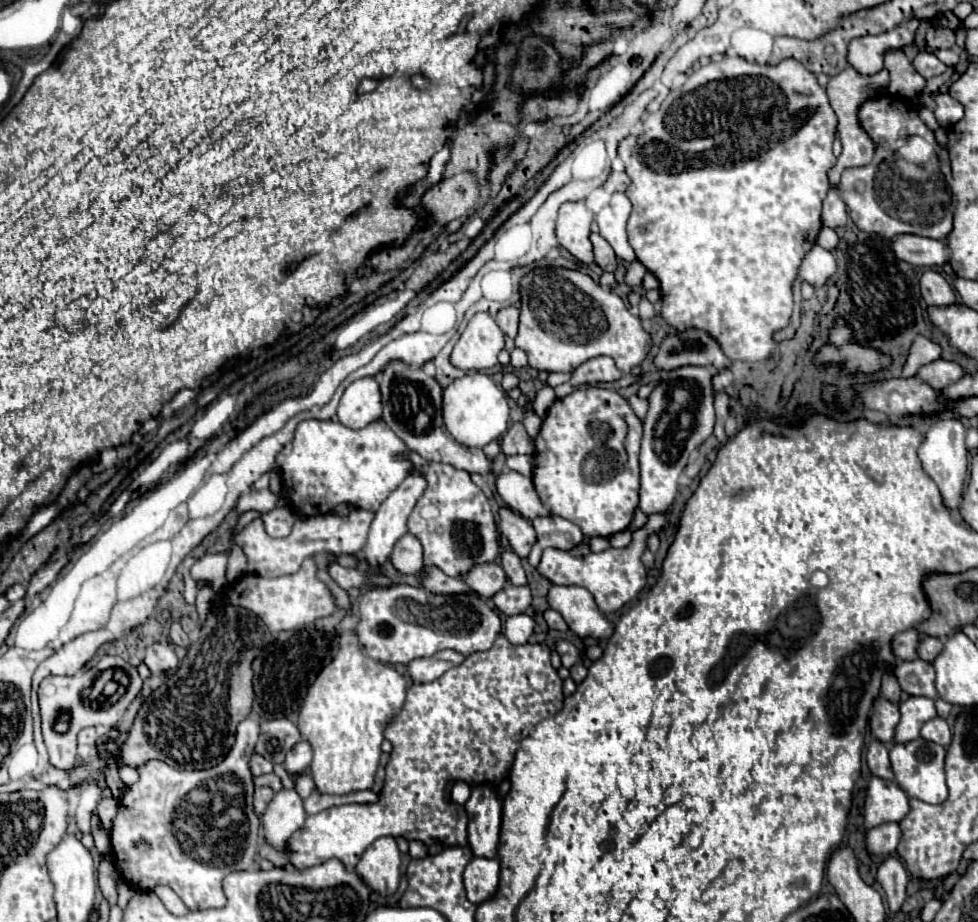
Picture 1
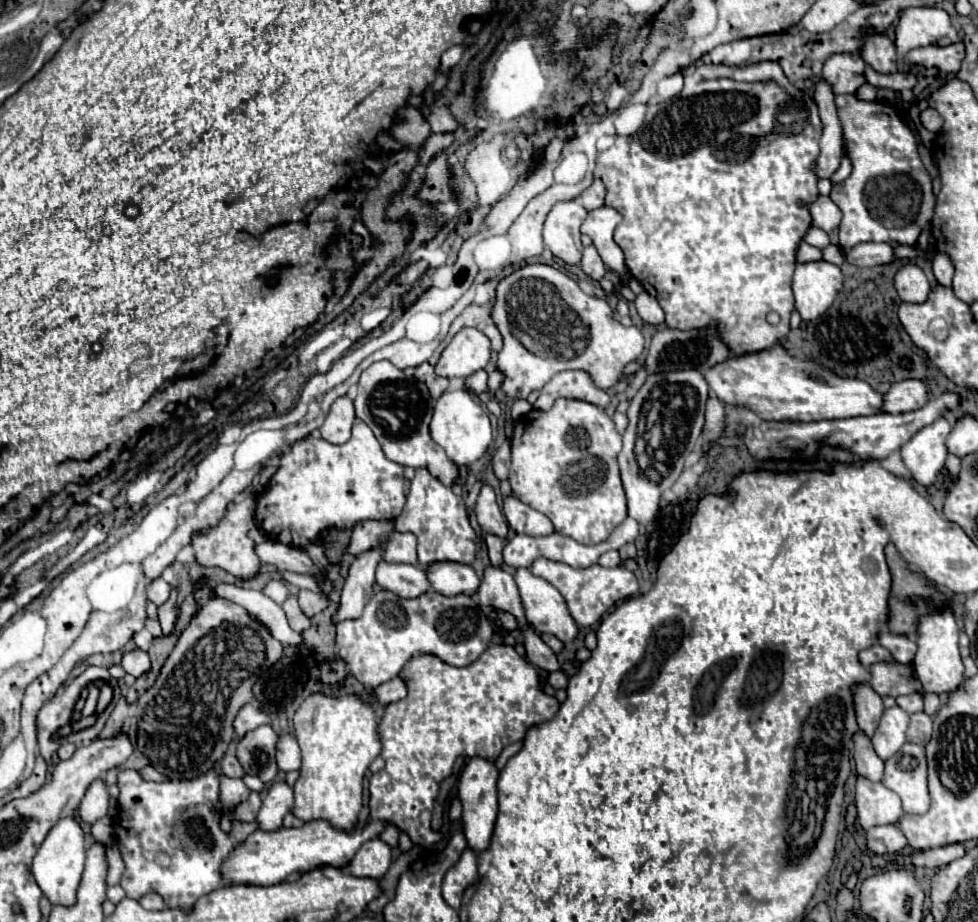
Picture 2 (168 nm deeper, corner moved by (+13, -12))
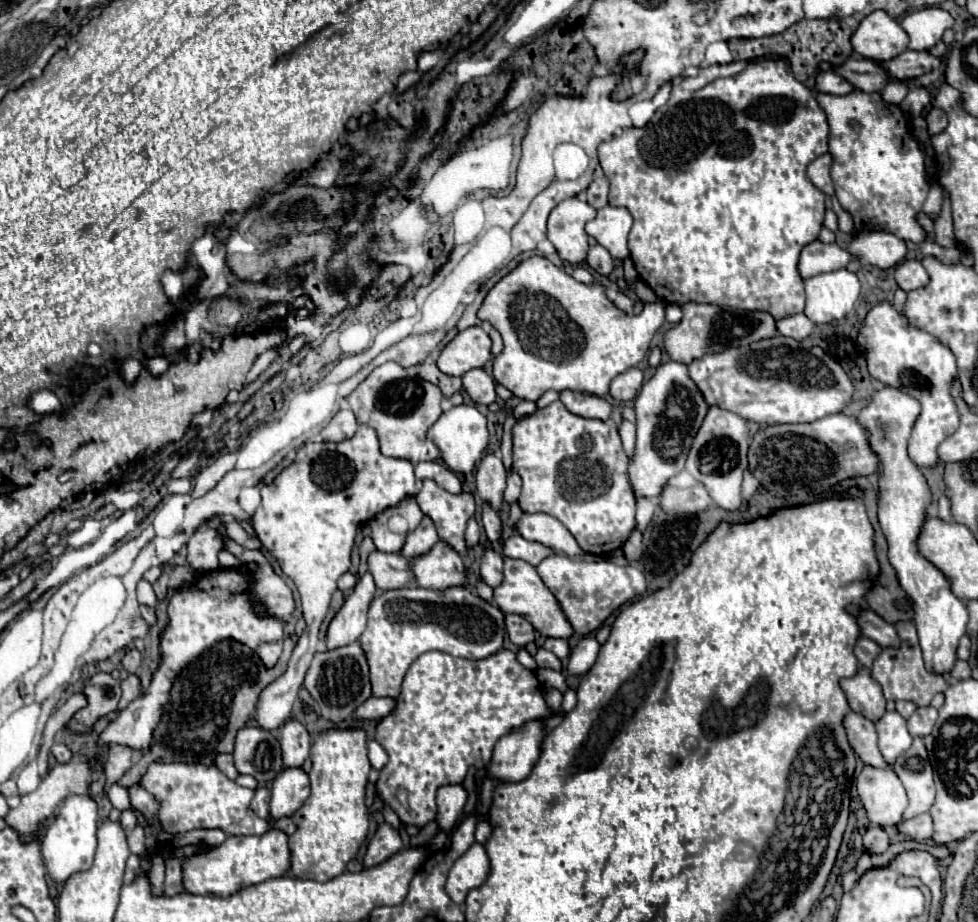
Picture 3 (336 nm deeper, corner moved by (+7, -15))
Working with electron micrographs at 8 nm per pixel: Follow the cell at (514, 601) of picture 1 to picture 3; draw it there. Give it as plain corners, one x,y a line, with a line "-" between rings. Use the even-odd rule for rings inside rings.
505,614
505,628
509,634
509,640
517,646
525,646
529,642
533,642
533,634
535,628
519,614

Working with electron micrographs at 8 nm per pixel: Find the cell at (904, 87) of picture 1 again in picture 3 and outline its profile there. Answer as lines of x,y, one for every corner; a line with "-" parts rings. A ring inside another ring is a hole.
871,12
851,36
853,50
863,58
889,62
907,50
907,34
885,12

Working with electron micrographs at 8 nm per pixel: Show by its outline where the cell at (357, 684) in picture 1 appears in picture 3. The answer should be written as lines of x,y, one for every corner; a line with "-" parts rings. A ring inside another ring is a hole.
329,728
319,732
319,738
311,744
311,762
311,794
291,816
297,824
297,832
291,836
291,874
305,880
327,882
345,870
367,836
365,786
371,764
367,758
365,730

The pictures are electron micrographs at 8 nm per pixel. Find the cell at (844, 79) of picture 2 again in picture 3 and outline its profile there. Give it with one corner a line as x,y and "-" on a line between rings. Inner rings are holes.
825,70
823,74
817,76
817,90
827,92
827,94
839,94
845,96
853,90
853,84
843,80
835,70

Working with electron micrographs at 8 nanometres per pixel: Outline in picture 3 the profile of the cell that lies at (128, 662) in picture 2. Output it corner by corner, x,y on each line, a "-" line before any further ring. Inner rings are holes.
135,648
127,650
127,654
125,654
125,658
123,658
123,668
125,668
129,674
135,674
135,672
139,670
139,666
141,666
141,652
135,650

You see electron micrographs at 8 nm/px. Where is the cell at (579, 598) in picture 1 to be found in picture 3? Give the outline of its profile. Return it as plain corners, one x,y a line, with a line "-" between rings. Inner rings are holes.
505,558
505,570
503,570
503,584
499,588
493,590
495,592
495,604
503,610
503,612
511,612
511,614
519,614
523,616
527,622
533,624
533,628
543,634
543,636
551,636
551,638
571,638
573,634
573,626
569,624
569,620
565,618
557,598
553,596
553,592
543,584
541,576
537,574
537,570
523,562
523,560
511,560

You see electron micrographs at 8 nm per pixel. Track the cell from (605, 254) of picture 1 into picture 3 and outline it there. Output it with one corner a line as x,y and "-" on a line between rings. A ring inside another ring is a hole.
599,244
593,246
593,248
589,248
587,264
595,272
599,272
601,276
609,276
611,270
613,270
613,258
611,258
611,254
603,246
599,246

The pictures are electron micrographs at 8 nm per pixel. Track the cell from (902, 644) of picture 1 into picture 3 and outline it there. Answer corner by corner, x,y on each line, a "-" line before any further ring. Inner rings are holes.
863,636
857,640
857,644
855,644
855,656
857,656
857,660
861,662
861,666
871,668
873,660
875,660
879,654
881,654
881,648
879,648
879,644
875,644
873,640
867,640
867,638
863,638

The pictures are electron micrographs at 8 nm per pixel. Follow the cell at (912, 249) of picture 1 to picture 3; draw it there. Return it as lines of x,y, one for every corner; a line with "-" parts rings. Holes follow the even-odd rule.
813,240
803,248
799,256
799,274
807,278
823,272
833,272
839,268
847,268
851,260
855,260
855,256
849,250
837,244
823,244
819,240

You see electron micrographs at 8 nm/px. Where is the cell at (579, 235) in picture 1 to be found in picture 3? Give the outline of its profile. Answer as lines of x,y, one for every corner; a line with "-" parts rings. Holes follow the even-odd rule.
567,198
557,204
547,222
547,238
557,248
563,262
581,264
587,258
587,234
585,224
595,218
595,208
591,208
583,198

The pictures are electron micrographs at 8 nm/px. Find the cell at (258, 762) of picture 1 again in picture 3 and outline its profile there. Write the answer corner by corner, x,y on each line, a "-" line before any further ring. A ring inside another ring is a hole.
227,754
227,756
219,756
219,760
215,760
215,766
229,778
229,780
235,780
239,776
237,768
235,768
235,762
233,762
233,756

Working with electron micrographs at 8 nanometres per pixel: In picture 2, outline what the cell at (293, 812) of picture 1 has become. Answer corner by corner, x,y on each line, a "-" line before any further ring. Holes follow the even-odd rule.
285,781
271,783
263,795
263,805
257,815
257,823
263,831
281,829
283,817
293,809
293,787

